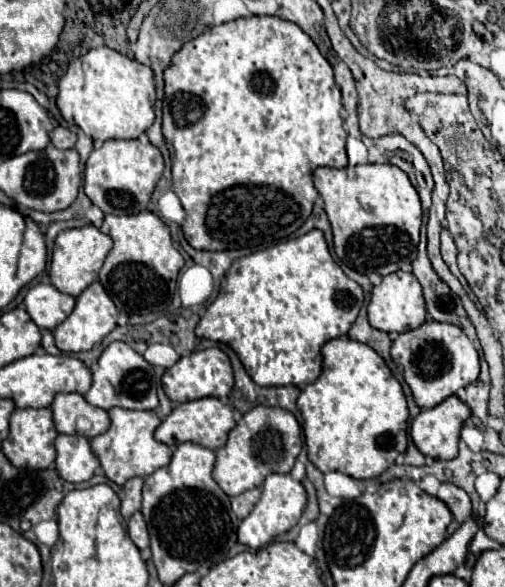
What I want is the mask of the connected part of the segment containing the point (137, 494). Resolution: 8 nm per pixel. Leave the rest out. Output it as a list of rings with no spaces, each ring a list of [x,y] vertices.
[[[131,478],[123,486],[123,490],[125,490],[125,498],[121,502],[123,518],[131,518],[131,514],[141,508],[141,488],[143,488],[143,478]]]

